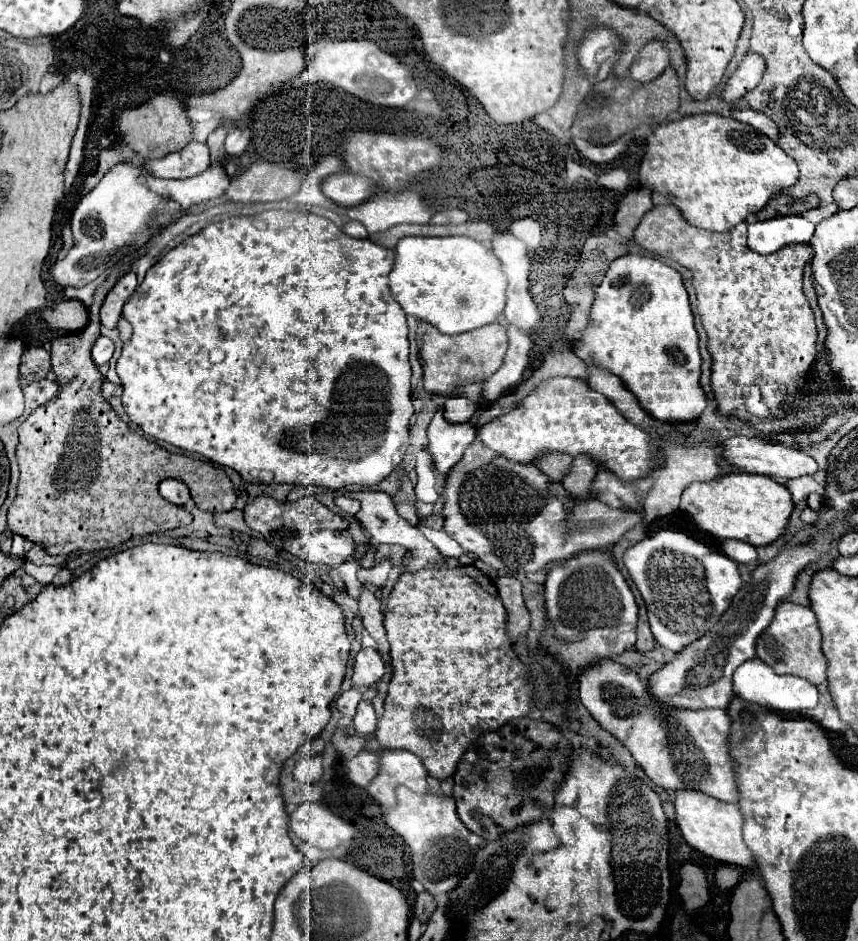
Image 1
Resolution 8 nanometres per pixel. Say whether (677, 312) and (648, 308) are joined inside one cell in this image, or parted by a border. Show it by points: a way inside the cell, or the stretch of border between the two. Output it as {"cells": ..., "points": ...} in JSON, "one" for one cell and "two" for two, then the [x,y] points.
{"cells":"one","points":[[663,308]]}

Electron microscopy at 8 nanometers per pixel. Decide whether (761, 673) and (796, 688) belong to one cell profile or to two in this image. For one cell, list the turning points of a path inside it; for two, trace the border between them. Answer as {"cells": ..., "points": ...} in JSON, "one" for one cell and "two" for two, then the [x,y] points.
{"cells":"one","points":[[774,693]]}

